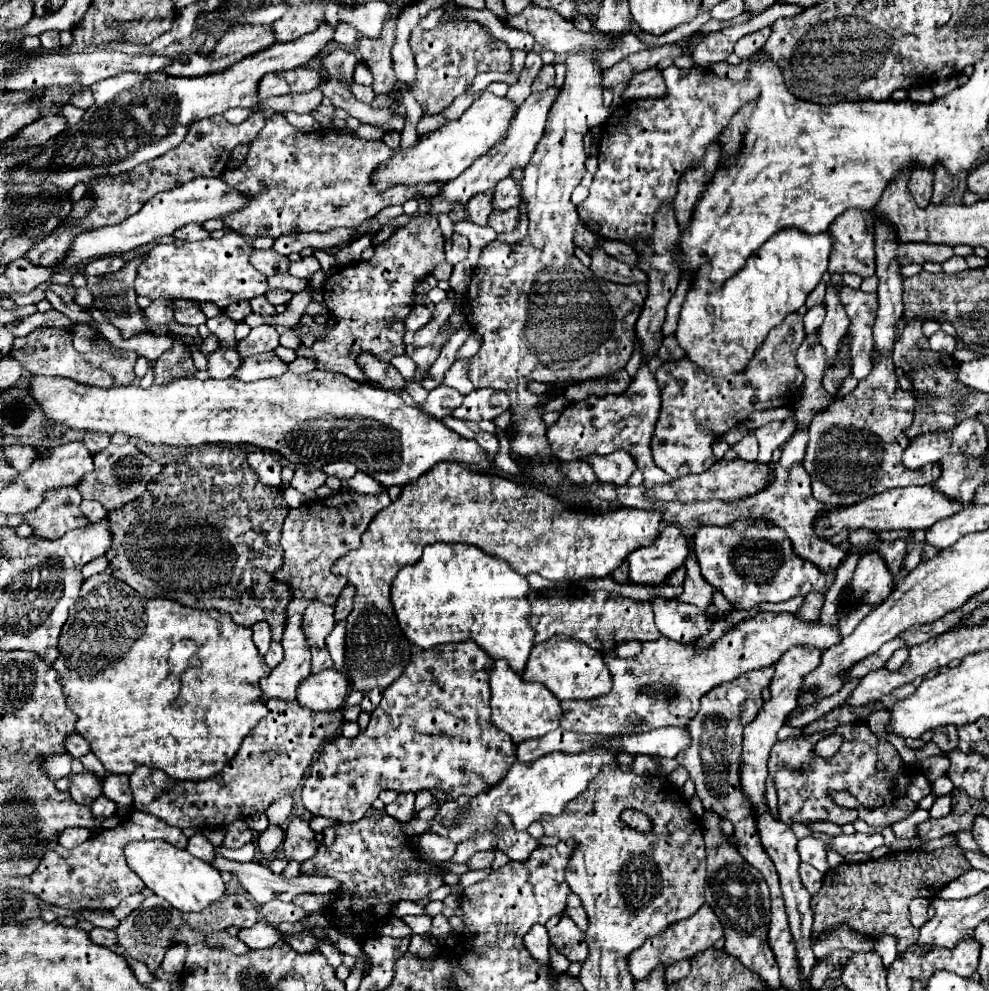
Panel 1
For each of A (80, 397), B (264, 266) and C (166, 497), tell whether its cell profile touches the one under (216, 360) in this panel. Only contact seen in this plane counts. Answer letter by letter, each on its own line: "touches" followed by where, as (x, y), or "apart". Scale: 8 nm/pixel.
A: touches (221, 378)
B: apart
C: apart

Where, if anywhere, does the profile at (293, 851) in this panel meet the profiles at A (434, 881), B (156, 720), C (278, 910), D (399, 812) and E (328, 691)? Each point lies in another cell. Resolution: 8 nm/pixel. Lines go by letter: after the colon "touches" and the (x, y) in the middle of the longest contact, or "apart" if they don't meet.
A: touches (311, 856)
B: apart
C: apart
D: apart
E: apart

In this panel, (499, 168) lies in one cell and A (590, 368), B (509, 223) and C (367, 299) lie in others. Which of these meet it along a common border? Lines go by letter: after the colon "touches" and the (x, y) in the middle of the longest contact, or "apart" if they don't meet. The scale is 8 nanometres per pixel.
A: touches (544, 128)
B: apart
C: touches (430, 219)

